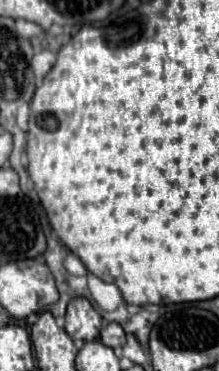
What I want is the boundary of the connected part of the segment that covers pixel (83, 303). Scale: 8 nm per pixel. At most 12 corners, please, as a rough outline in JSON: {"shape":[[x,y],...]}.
{"shape":[[87,298],[67,304],[65,330],[77,342],[97,340],[101,316]]}

